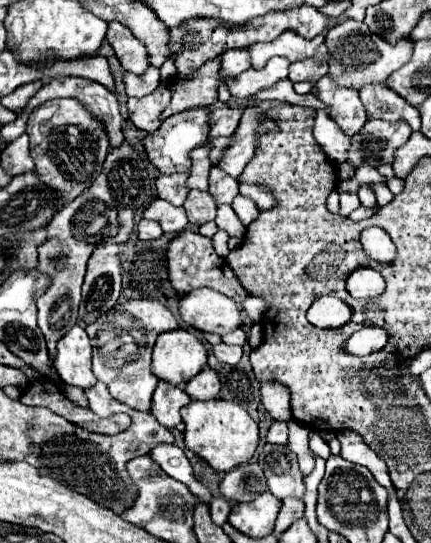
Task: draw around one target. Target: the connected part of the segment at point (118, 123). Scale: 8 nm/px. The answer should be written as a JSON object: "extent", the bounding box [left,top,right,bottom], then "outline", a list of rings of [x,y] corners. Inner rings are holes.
{"extent":[22,77,124,147],"outline":[[[60,77],[60,79],[52,79],[48,85],[44,85],[28,103],[28,109],[22,113],[22,117],[26,119],[30,115],[30,111],[38,105],[42,105],[44,101],[50,99],[78,99],[84,109],[88,109],[90,113],[94,113],[94,117],[98,117],[98,121],[102,121],[106,125],[108,131],[108,139],[110,139],[110,147],[118,147],[124,141],[122,135],[122,117],[118,111],[118,99],[116,95],[106,89],[100,83],[94,83],[90,79],[82,79],[82,77]]]}

